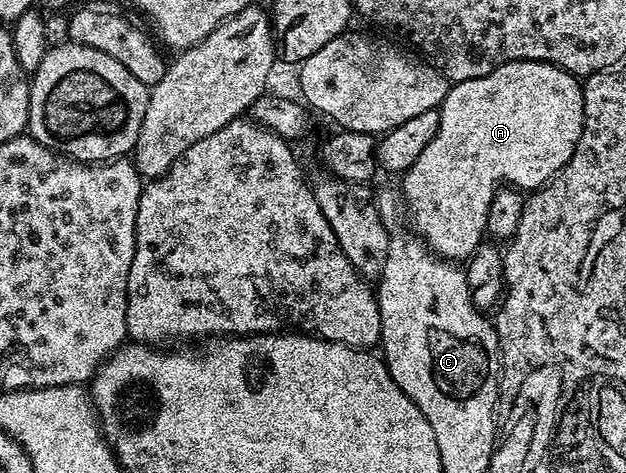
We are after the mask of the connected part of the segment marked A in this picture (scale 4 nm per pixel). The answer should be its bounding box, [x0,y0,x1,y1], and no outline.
[401,60,583,262]

